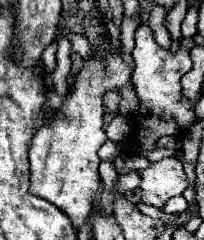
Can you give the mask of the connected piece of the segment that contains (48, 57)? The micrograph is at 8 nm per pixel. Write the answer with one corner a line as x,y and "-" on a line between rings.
51,43
51,45
43,51
43,55
41,55
41,63
43,63
45,75
51,73
53,67
55,67
55,53
57,53
57,43

